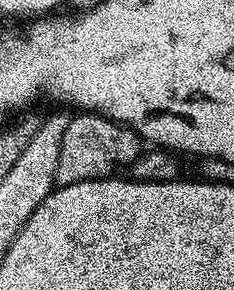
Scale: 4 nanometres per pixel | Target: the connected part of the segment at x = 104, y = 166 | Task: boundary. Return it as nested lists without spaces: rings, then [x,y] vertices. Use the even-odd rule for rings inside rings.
[[[78,112],[70,116],[63,143],[59,147],[59,167],[55,178],[58,186],[84,181],[101,181],[124,170],[143,152],[143,142],[137,132],[120,125],[100,113]],[[121,169],[121,170],[117,170]]]

